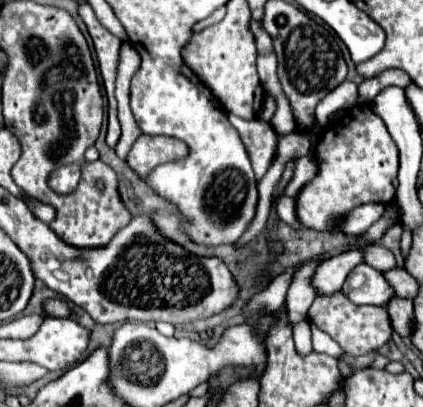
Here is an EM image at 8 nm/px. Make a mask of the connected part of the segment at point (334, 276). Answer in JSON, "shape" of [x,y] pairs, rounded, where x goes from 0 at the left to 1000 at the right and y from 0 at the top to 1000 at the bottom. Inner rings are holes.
{"shape":[[[832,612],[832,617],[794,627],[794,631],[780,631],[761,651],[752,651],[742,661],[742,681],[733,690],[742,700],[747,725],[780,725],[780,720],[804,715],[818,676],[846,646],[856,646],[856,617]]]}

